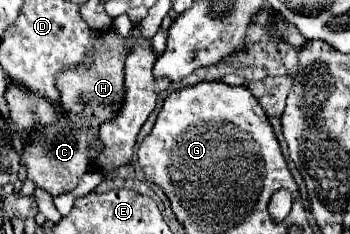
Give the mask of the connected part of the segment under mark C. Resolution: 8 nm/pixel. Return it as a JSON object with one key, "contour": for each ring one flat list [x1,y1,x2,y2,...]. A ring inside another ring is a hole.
{"contour":[[66,118,64,122,52,124,52,128,38,128,38,132,30,136,30,146,26,146,22,154,28,166,28,178,34,180,38,188,44,188,52,196,72,192,78,184,78,178,84,172,88,172,86,156,88,156,88,146,92,144,92,136,94,136,92,128,78,130,70,126]]}

